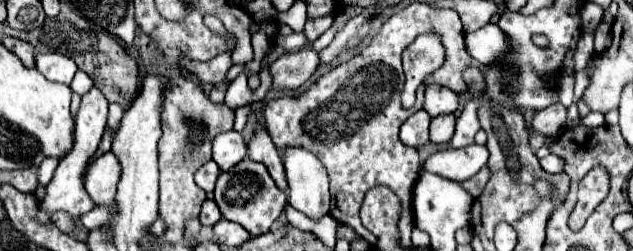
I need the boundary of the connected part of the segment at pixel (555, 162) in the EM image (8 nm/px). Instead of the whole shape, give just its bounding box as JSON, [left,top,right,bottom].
[539,155,563,173]

